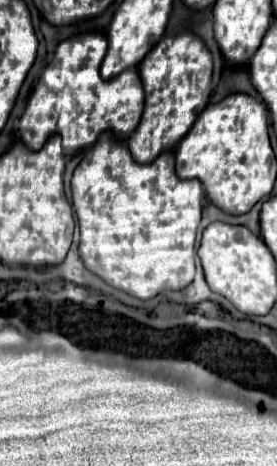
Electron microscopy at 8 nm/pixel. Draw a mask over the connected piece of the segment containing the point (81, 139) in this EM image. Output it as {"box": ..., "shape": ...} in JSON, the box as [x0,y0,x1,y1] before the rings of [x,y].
{"box":[21,33,145,153],"shape":[[[100,33],[80,34],[57,45],[53,61],[45,67],[21,115],[21,127],[31,131],[29,149],[41,149],[47,137],[61,135],[63,151],[75,153],[93,145],[105,131],[113,135],[133,133],[145,105],[141,77],[137,69],[125,69],[115,79],[102,79],[99,71],[107,49],[107,38]]]}

